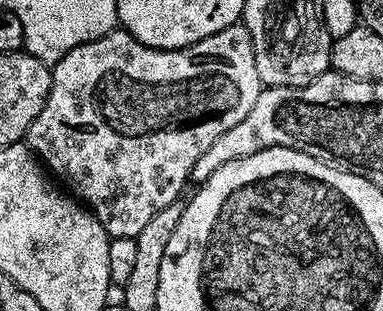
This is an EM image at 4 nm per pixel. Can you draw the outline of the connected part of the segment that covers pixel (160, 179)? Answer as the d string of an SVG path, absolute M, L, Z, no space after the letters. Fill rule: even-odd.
M242 22L233 26L225 26L225 30L217 30L217 34L196 44L191 44L187 48L174 48L173 50L150 48L137 42L137 38L133 38L129 33L116 30L93 42L85 42L81 46L69 50L69 54L62 56L53 65L49 96L41 114L37 114L33 126L29 126L25 143L42 161L46 171L56 181L63 180L62 187L90 209L97 218L97 222L101 222L108 237L134 238L137 234L141 234L141 229L148 224L149 218L153 218L153 214L157 214L157 210L165 210L165 206L174 204L180 199L179 195L182 194L183 187L189 184L191 171L197 158L201 158L201 154L205 154L205 150L209 150L209 146L213 146L213 142L217 142L217 138L221 138L221 134L225 134L225 130L233 130L233 126L237 126L237 122L241 122L241 118L245 118L245 114L249 114L249 110L253 110L253 102L257 102L260 91L261 85L257 74L257 62L253 54L253 42L249 30Z

